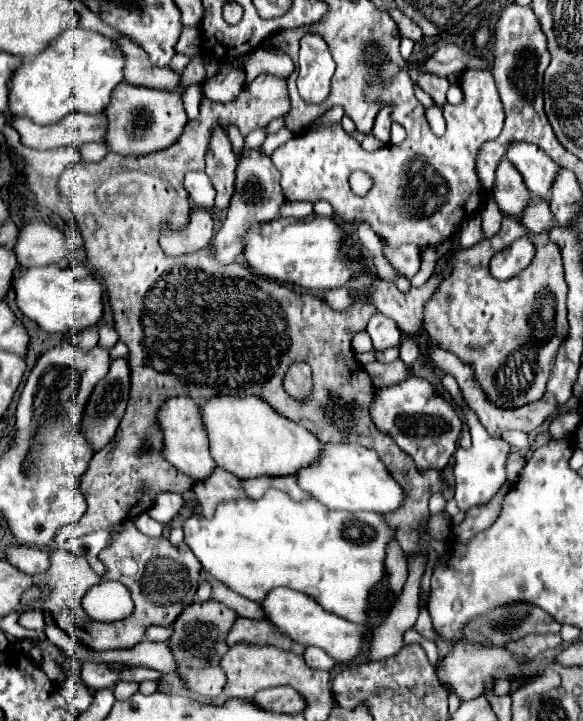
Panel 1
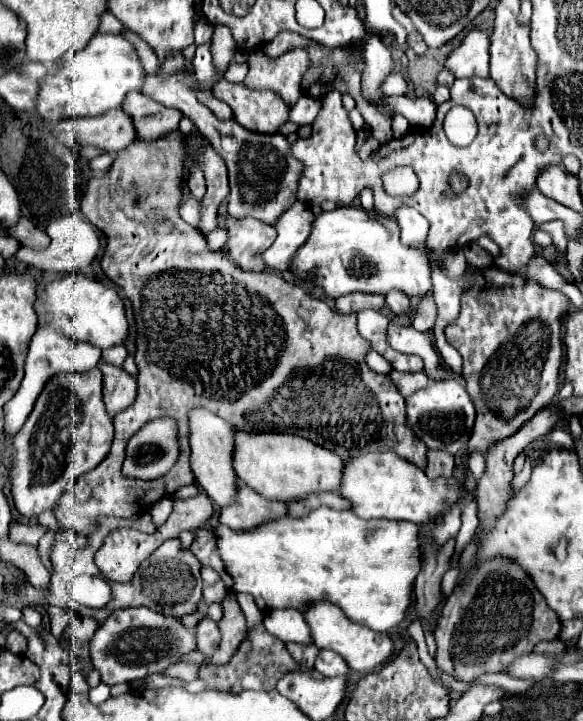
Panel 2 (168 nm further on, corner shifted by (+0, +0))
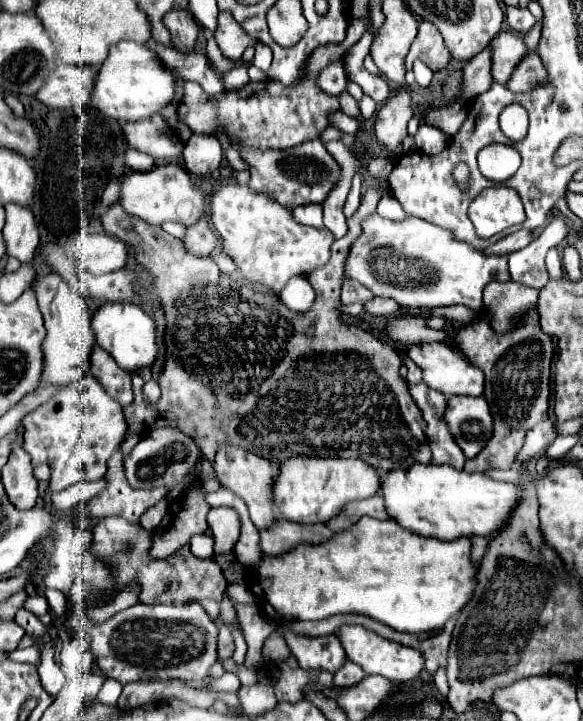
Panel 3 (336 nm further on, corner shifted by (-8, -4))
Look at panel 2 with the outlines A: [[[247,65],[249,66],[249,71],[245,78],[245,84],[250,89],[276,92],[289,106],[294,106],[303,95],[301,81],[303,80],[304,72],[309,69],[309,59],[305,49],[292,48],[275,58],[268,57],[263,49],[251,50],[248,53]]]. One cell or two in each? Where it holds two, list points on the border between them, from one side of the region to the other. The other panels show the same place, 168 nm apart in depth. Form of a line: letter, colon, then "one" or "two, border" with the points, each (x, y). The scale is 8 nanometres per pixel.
A: one

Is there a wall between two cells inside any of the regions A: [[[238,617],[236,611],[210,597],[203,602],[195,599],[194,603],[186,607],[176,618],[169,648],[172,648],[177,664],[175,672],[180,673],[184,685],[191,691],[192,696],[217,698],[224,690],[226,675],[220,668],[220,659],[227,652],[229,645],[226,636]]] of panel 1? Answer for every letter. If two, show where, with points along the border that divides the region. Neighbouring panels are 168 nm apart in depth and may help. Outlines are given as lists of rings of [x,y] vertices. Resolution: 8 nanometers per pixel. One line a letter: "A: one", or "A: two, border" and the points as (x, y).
A: one

